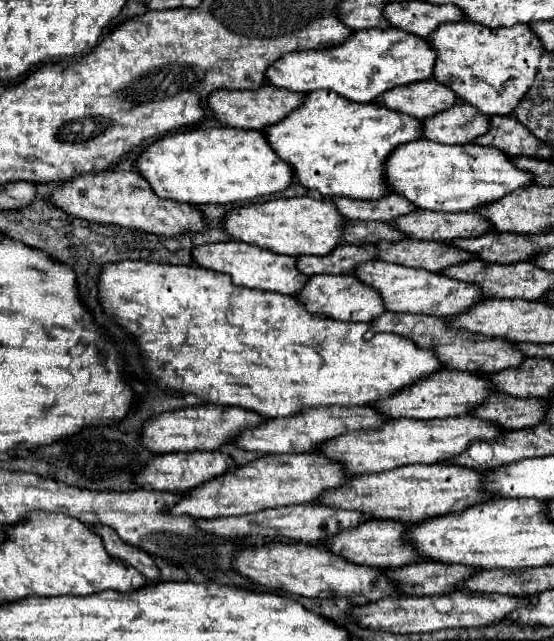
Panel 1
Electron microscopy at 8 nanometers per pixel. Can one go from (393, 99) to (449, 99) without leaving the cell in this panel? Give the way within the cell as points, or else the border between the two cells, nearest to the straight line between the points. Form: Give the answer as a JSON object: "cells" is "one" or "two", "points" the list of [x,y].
{"cells":"one","points":[[405,107],[430,100]]}

